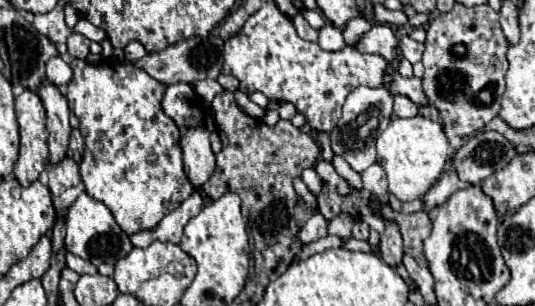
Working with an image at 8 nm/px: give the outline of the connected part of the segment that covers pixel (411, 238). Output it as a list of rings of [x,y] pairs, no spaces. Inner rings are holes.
[[[383,202],[381,218],[389,222],[397,222],[405,242],[405,254],[411,254],[419,266],[427,266],[427,258],[423,256],[423,240],[431,234],[431,218],[427,216],[427,212],[403,214],[403,212],[395,212],[387,202]]]

